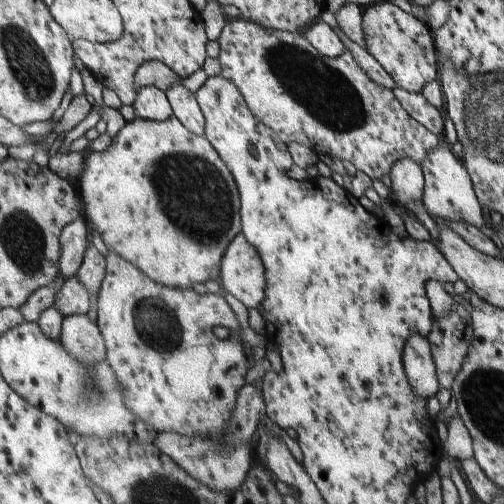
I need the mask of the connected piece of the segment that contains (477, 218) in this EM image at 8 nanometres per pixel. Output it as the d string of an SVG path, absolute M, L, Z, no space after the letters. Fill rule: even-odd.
M444 137L438 139L438 147L428 153L420 164L422 177L424 178L421 203L426 212L431 212L443 220L457 220L467 222L478 229L485 226L483 211L475 198L473 187L465 168L457 156L451 153L450 145Z

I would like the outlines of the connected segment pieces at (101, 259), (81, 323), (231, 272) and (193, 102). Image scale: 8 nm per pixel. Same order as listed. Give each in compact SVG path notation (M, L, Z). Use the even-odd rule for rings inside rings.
M91 244L87 249L86 258L82 267L76 274L89 290L89 294L97 299L100 294L103 281L107 276L108 257L105 258L95 244Z
M87 314L65 318L60 340L81 364L95 366L107 361L106 340L98 323L95 324Z
M241 233L223 257L222 291L231 292L247 306L259 310L266 299L267 270L259 250Z
M183 84L173 86L166 93L174 109L174 115L197 136L206 136L206 116L199 106L196 93L185 88Z

